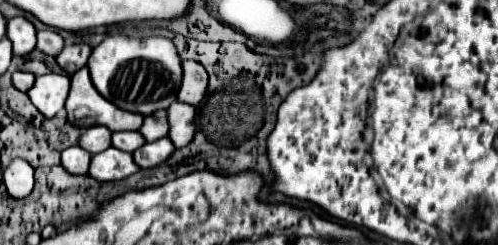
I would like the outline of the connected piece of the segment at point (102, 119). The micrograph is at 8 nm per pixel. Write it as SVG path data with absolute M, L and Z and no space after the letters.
M82 67L72 77L72 87L66 99L68 120L78 127L103 125L110 131L138 131L144 117L128 113L106 101L90 81L88 67Z

